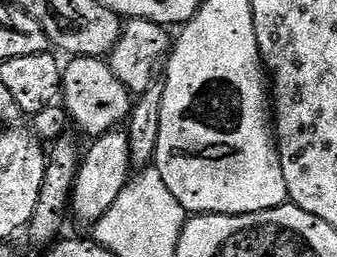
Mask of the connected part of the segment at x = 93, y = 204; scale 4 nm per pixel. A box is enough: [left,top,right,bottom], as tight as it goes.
[69,131,132,226]

